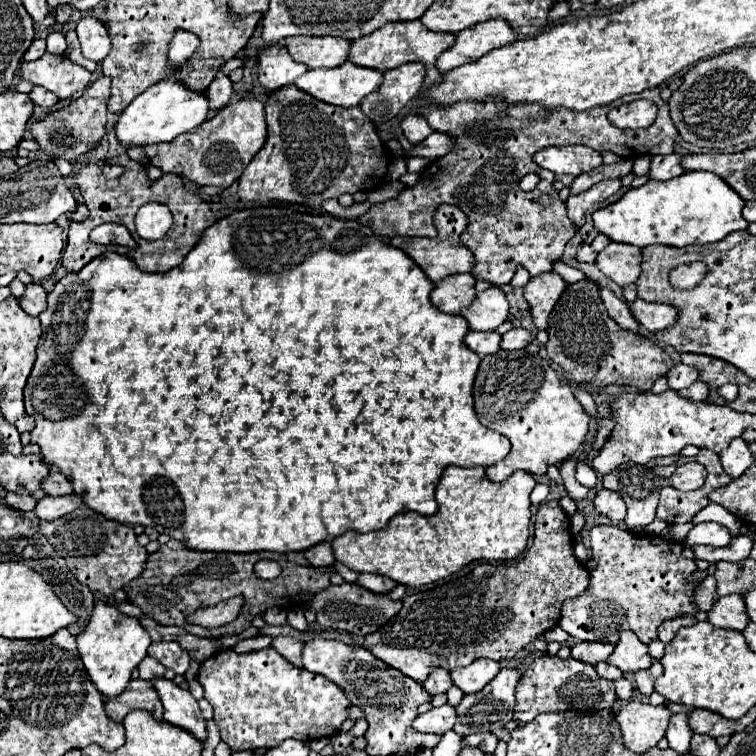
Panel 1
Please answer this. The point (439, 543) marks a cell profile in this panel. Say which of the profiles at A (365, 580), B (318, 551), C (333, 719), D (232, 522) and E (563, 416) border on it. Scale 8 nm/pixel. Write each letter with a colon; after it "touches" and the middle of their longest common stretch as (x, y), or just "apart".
A: touches (381, 574)
B: touches (333, 551)
C: apart
D: touches (412, 510)
E: touches (508, 476)

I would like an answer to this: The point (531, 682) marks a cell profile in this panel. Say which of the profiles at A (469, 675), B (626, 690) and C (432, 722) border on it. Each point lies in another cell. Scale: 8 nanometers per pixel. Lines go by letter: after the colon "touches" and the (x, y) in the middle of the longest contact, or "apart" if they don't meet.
A: apart
B: touches (614, 690)
C: apart

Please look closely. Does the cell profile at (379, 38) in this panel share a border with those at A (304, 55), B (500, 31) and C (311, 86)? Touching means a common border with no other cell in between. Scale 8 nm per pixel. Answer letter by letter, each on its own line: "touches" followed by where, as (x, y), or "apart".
A: touches (348, 50)
B: touches (442, 52)
C: touches (364, 66)

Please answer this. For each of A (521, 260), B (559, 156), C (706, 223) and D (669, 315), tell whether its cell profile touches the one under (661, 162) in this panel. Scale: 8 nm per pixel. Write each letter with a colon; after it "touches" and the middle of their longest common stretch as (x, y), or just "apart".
A: touches (663, 154)
B: apart
C: touches (668, 178)
D: apart

